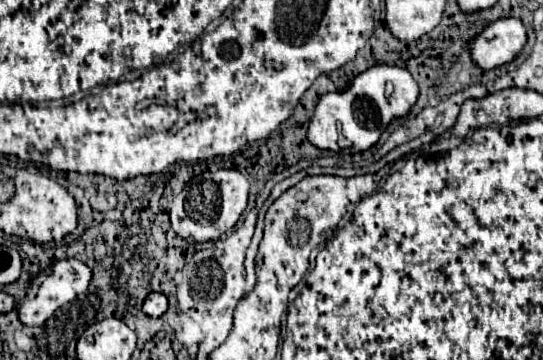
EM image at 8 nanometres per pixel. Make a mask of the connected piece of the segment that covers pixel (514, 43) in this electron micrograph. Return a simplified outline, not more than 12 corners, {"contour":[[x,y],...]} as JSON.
{"contour":[[499,18],[467,42],[481,70],[511,62],[527,32],[517,18]]}

